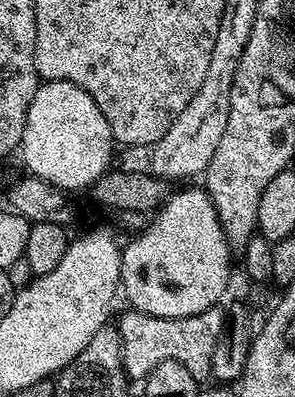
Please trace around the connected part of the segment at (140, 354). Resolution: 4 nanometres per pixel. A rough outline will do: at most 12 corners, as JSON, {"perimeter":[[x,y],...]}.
{"perimeter":[[128,309],[118,322],[125,375],[143,381],[162,361],[211,380],[225,318]]}

